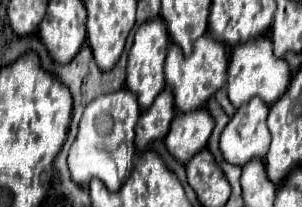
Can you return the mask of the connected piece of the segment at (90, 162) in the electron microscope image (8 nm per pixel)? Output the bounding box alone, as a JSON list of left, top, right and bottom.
[69,88,141,190]

